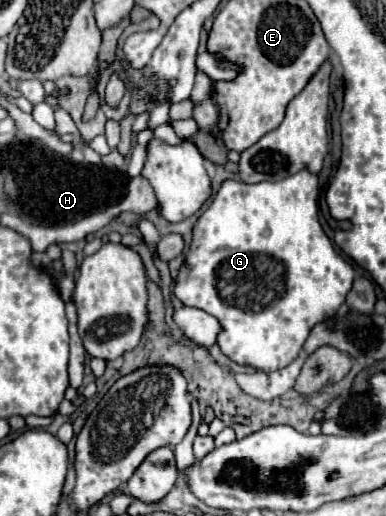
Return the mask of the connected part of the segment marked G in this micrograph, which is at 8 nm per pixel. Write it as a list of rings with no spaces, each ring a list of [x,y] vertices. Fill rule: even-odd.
[[[299,171],[291,177],[285,177],[283,181],[261,181],[261,183],[255,183],[255,185],[247,185],[243,181],[225,181],[221,185],[221,189],[217,191],[215,199],[211,201],[211,205],[203,211],[203,215],[193,225],[191,247],[185,255],[183,267],[179,269],[173,293],[183,305],[193,305],[197,309],[207,311],[215,319],[219,319],[221,331],[217,335],[217,345],[231,361],[235,361],[239,365],[251,365],[251,367],[261,369],[261,371],[277,371],[277,369],[289,365],[299,355],[299,351],[301,351],[307,335],[311,333],[311,329],[317,323],[333,317],[335,311],[345,301],[347,293],[351,291],[353,267],[333,249],[329,237],[325,235],[325,231],[319,223],[319,215],[317,215],[317,197],[319,197],[319,181],[317,181],[317,175],[313,175],[309,171]]]

